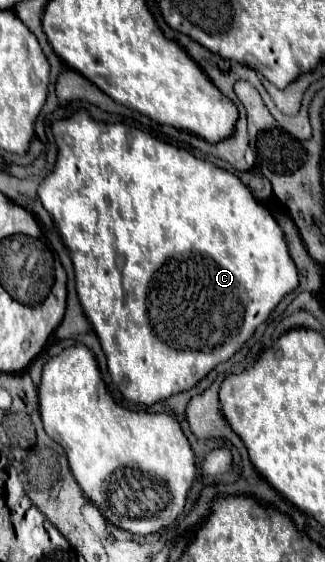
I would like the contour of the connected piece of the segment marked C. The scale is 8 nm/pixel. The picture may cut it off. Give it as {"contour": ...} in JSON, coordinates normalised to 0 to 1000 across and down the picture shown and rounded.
{"contour":[[[243,198],[212,212],[175,215],[163,222],[163,240],[182,262],[182,279],[169,301],[120,329],[120,354],[163,386],[200,436],[212,440],[231,475],[237,525],[268,568],[286,575],[305,596],[311,617],[329,632],[329,653],[348,685],[372,696],[385,710],[434,721],[471,721],[538,699],[600,689],[662,649],[711,639],[748,617],[748,610],[766,607],[785,585],[834,560],[852,539],[920,507],[914,475],[895,461],[871,407],[840,390],[840,383],[778,354],[772,340],[735,322],[729,311],[674,301],[643,286],[606,283],[582,269],[489,251],[415,226],[397,226],[385,219],[292,215],[274,201]]]}

